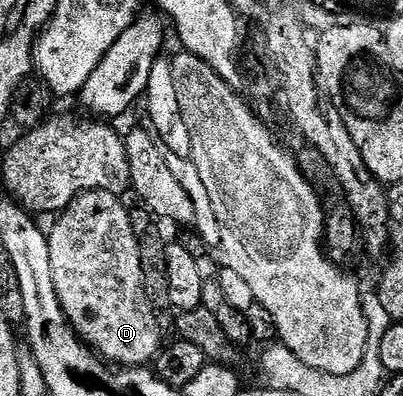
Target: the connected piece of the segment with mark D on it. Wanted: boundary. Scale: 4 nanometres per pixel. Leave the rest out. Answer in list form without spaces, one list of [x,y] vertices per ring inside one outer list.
[[[87,191],[68,206],[65,211],[57,214],[57,224],[49,232],[48,244],[50,245],[50,273],[54,273],[54,289],[58,293],[58,301],[70,321],[70,325],[76,330],[76,334],[100,356],[101,359],[109,364],[118,367],[142,367],[151,364],[151,359],[160,351],[160,327],[156,324],[158,312],[153,307],[148,294],[144,288],[144,274],[142,273],[142,257],[140,256],[140,240],[137,239],[132,228],[132,217],[129,208],[124,208],[121,196],[110,193],[109,191]]]

